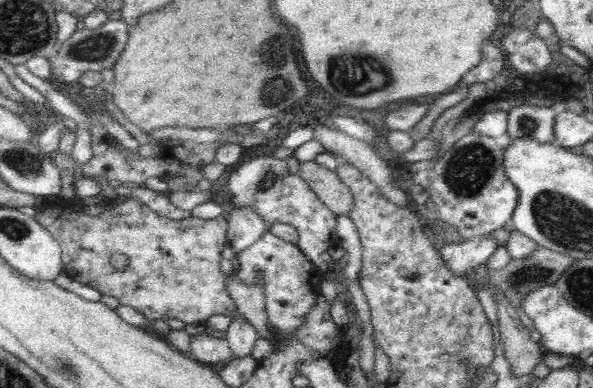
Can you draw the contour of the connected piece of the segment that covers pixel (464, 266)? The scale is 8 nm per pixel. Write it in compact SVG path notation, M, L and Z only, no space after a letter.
M489 235L471 238L467 242L446 244L440 255L444 263L457 275L469 275L469 271L485 264L497 250L498 244Z

